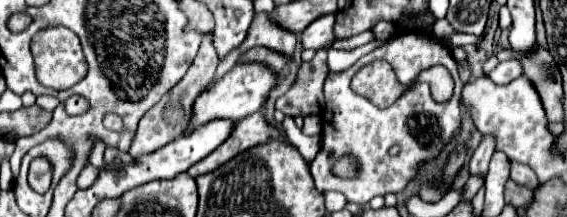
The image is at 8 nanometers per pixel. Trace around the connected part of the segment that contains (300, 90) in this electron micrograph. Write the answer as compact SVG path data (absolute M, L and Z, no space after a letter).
M319 48L313 60L301 64L295 84L291 86L291 90L285 96L277 100L275 108L291 118L307 116L313 112L319 114L325 108L323 82L327 74L329 74L327 48Z

